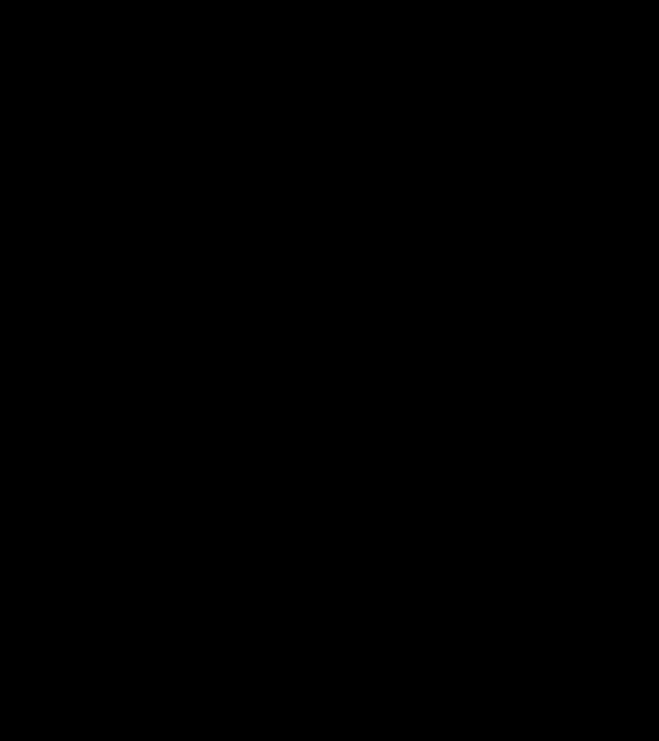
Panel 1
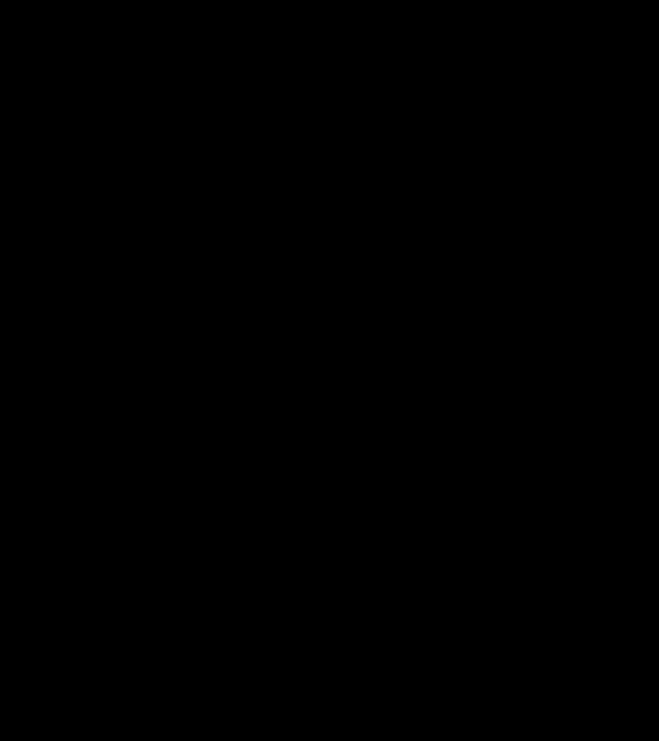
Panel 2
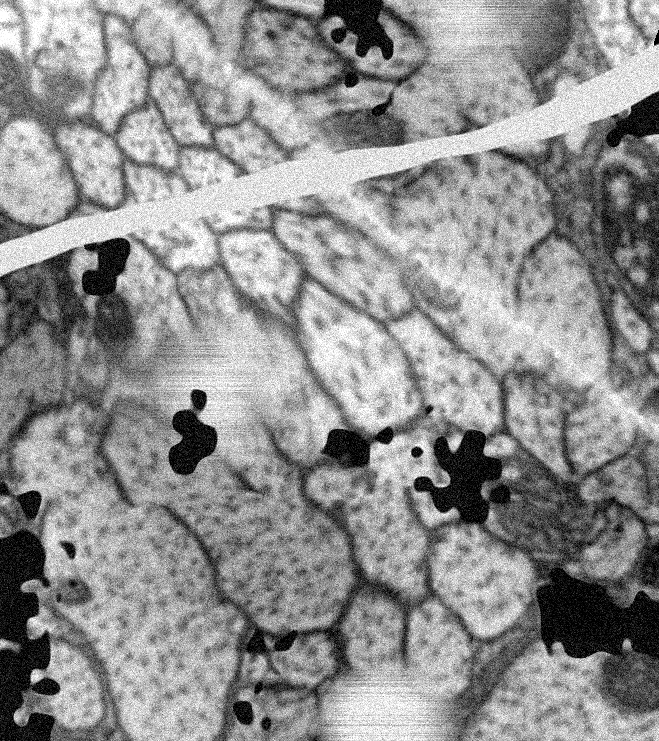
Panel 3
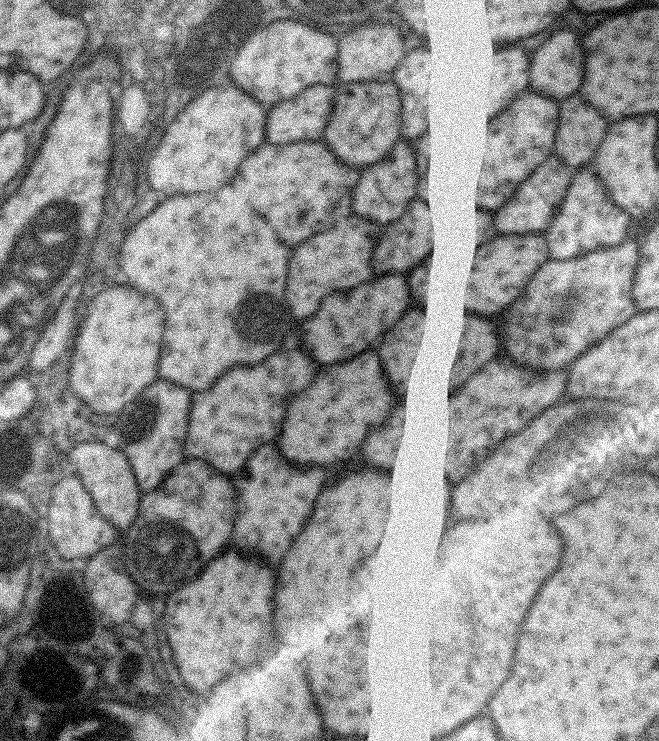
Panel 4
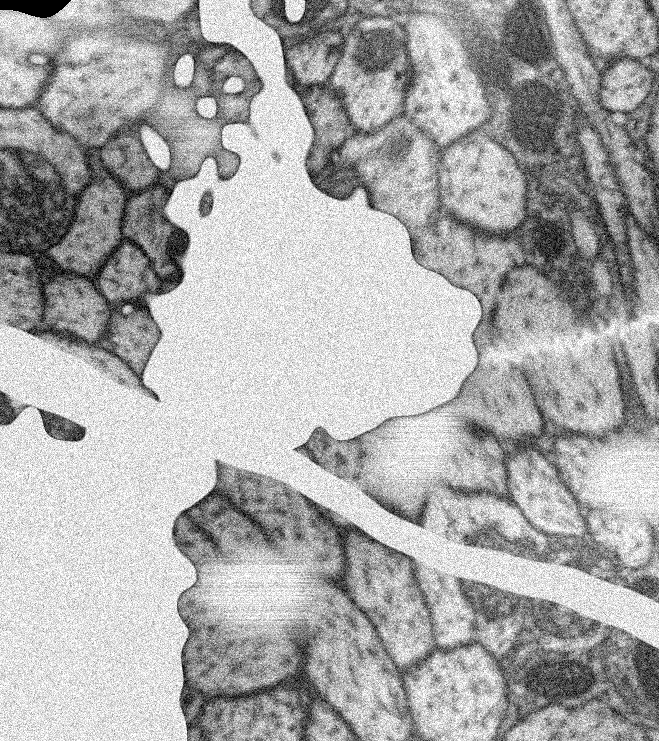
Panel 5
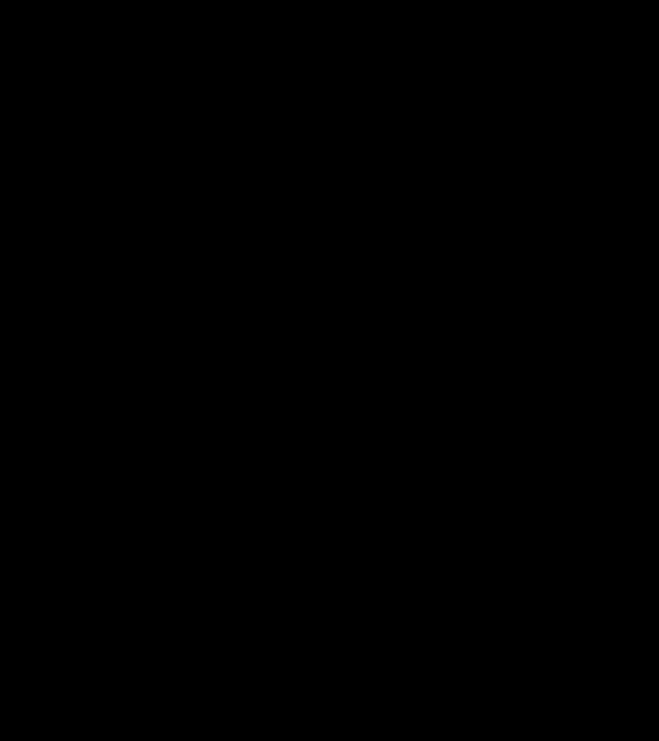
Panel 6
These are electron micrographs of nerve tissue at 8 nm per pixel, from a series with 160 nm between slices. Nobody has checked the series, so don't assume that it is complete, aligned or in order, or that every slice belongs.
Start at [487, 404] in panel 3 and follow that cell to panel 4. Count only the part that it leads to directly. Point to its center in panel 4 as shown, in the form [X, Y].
[243, 410]

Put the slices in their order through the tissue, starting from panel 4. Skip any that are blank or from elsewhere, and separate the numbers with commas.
4, 3, 5

